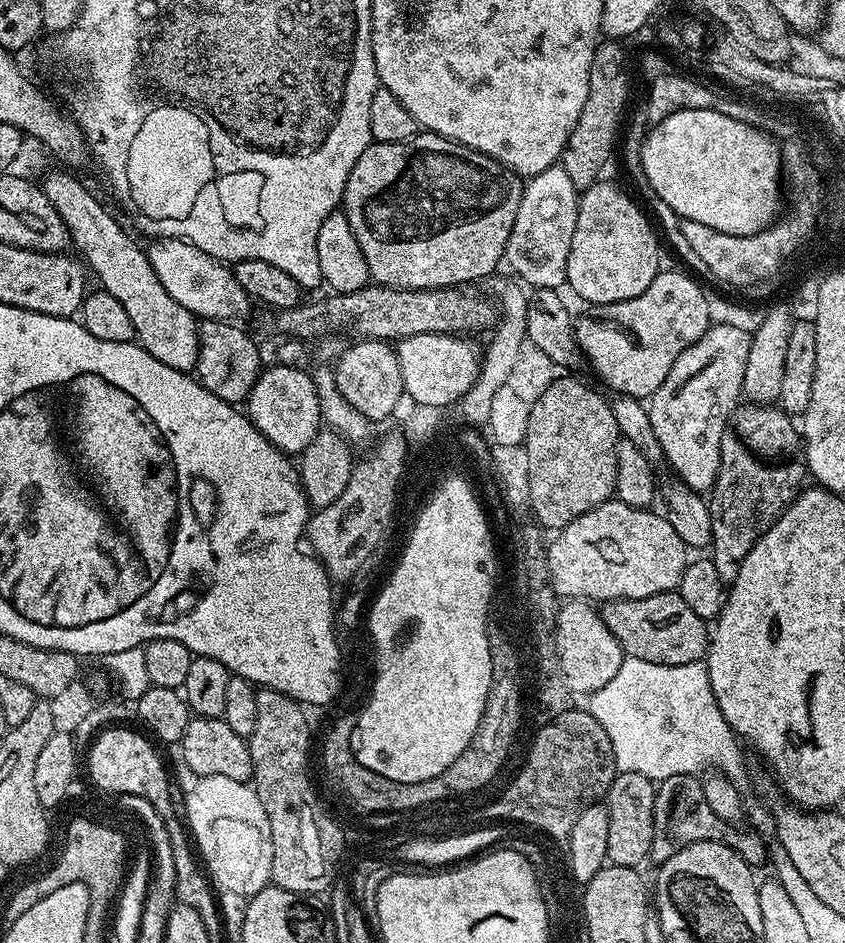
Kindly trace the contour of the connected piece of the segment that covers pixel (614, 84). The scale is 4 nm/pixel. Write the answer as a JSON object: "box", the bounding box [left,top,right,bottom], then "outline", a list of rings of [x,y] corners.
{"box":[562,42,628,190],"outline":[[[601,42],[597,44],[594,62],[590,62],[590,94],[586,94],[586,106],[582,106],[582,114],[578,114],[578,122],[564,147],[562,167],[566,170],[566,174],[570,174],[570,182],[574,182],[578,190],[588,188],[603,177],[600,175],[603,174],[604,167],[607,166],[608,159],[612,156],[612,151],[615,148],[617,151],[618,137],[625,123],[624,103],[628,100],[628,60],[624,57],[623,50],[616,44],[619,43]]]}

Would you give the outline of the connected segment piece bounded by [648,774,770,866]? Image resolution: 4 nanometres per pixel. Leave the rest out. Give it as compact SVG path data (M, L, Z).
M674 774L674 778L666 778L656 784L656 797L654 798L654 842L650 842L650 854L648 860L653 865L659 866L665 864L672 857L672 853L685 848L691 844L698 842L714 842L720 841L721 844L727 844L733 848L743 858L747 864L759 866L760 863L767 861L770 856L770 848L766 843L765 837L755 830L747 830L743 832L740 826L736 824L728 824L722 818L718 818L718 814L714 814L714 810L710 810L710 805L706 803L706 794L704 793L703 783L696 776L687 776L686 774Z

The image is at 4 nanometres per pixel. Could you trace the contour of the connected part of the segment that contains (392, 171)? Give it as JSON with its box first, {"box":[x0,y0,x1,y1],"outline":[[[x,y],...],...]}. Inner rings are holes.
{"box":[342,131,525,288],"outline":[[[421,131],[419,134],[389,144],[371,143],[367,150],[354,162],[354,170],[350,170],[350,178],[344,187],[342,211],[350,222],[350,230],[354,230],[354,238],[358,238],[358,246],[362,246],[362,254],[366,258],[368,275],[377,284],[384,288],[455,288],[468,286],[471,280],[480,280],[491,277],[496,268],[505,259],[508,250],[508,239],[514,230],[514,218],[518,214],[518,206],[522,202],[525,181],[516,173],[500,164],[494,158],[482,154],[473,148],[462,146],[453,140],[442,138],[433,132]]]}

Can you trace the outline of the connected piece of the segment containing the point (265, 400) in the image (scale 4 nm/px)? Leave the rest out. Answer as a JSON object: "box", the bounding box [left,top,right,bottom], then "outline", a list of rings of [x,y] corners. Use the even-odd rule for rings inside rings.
{"box":[246,364,321,454],"outline":[[[276,364],[265,367],[246,401],[246,415],[253,426],[285,454],[299,454],[321,431],[318,394],[311,375],[303,368]]]}

